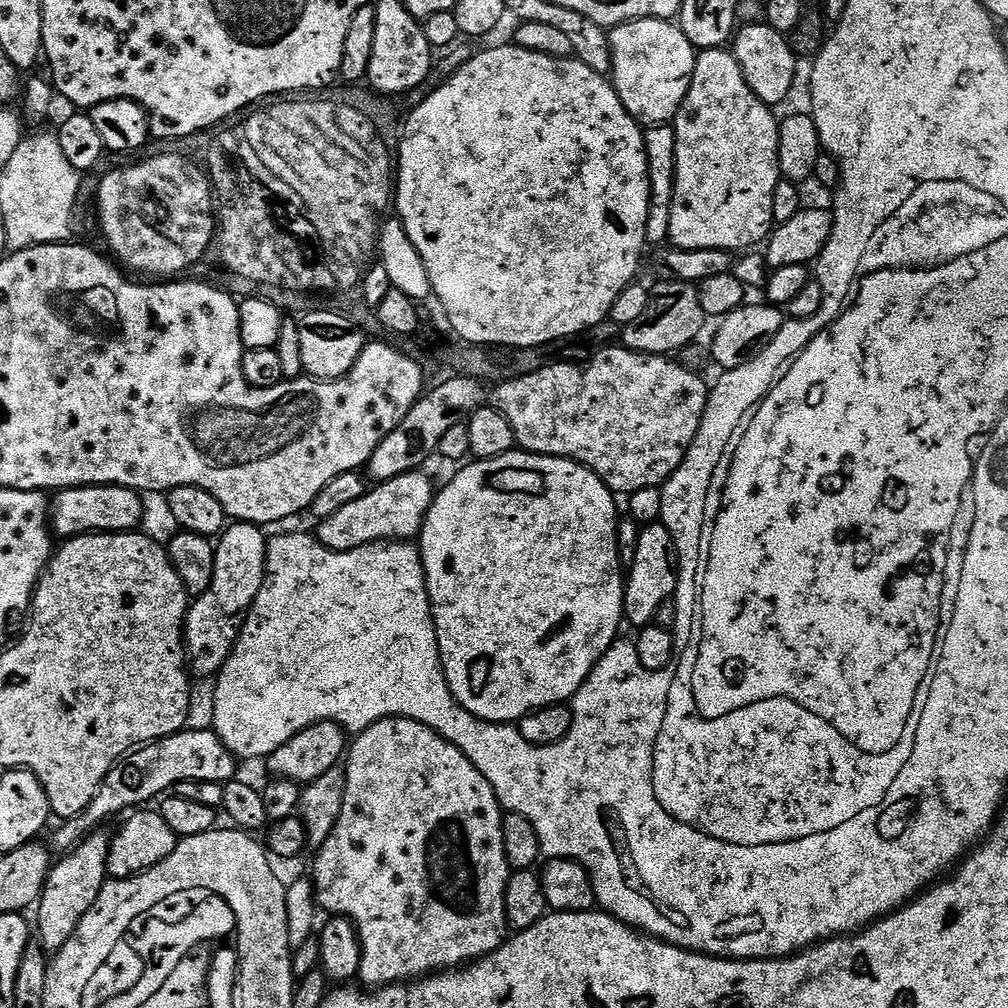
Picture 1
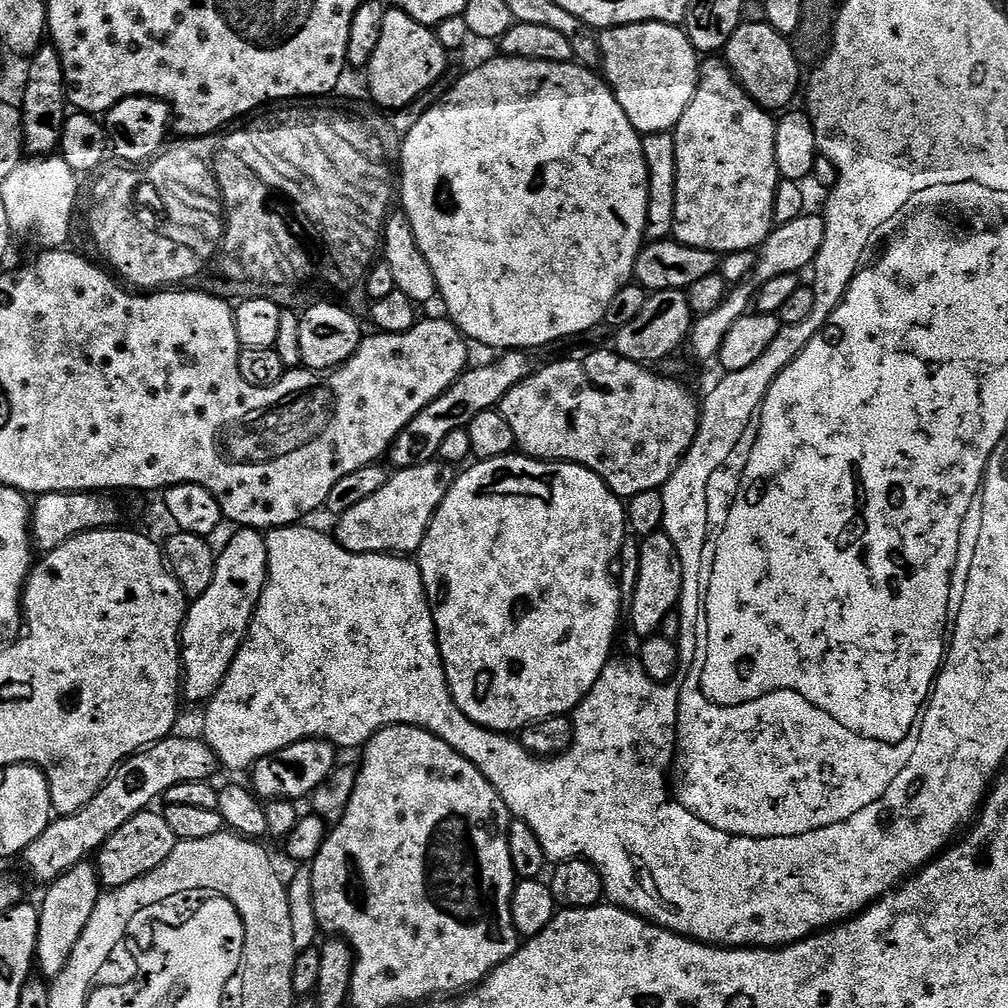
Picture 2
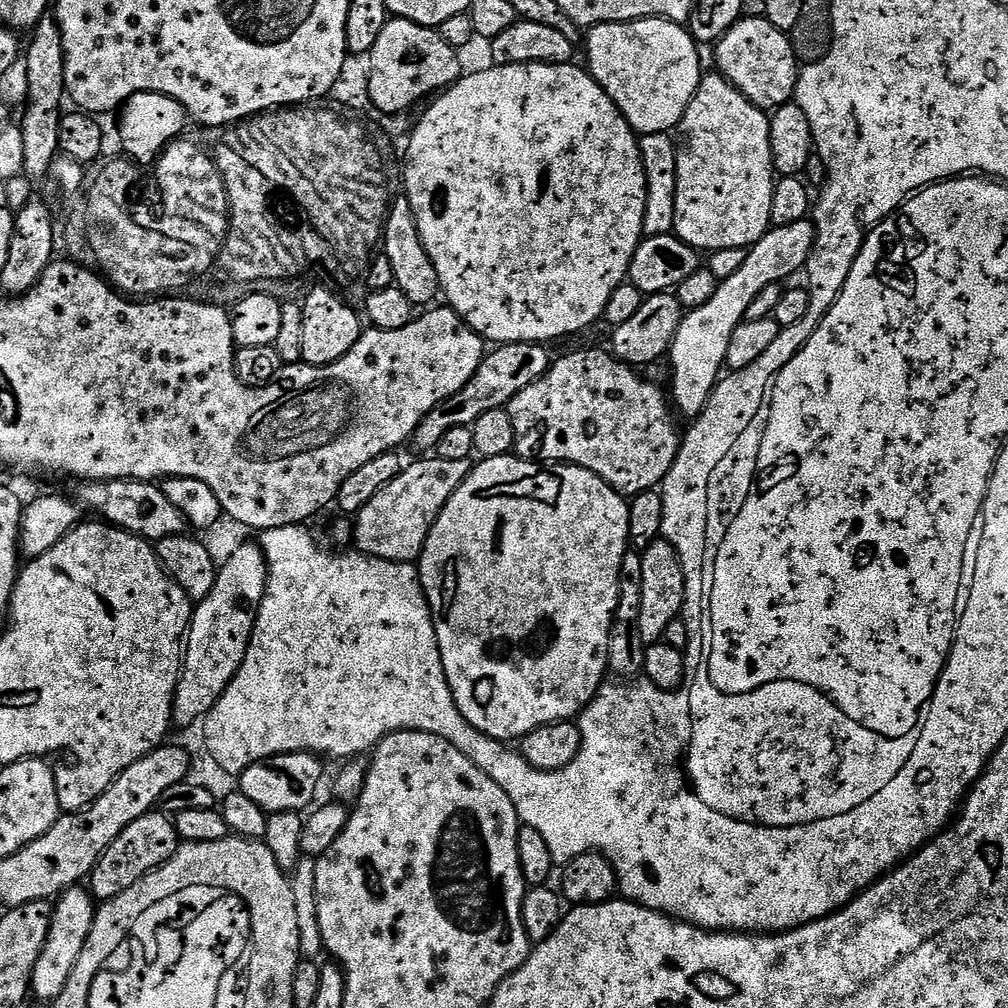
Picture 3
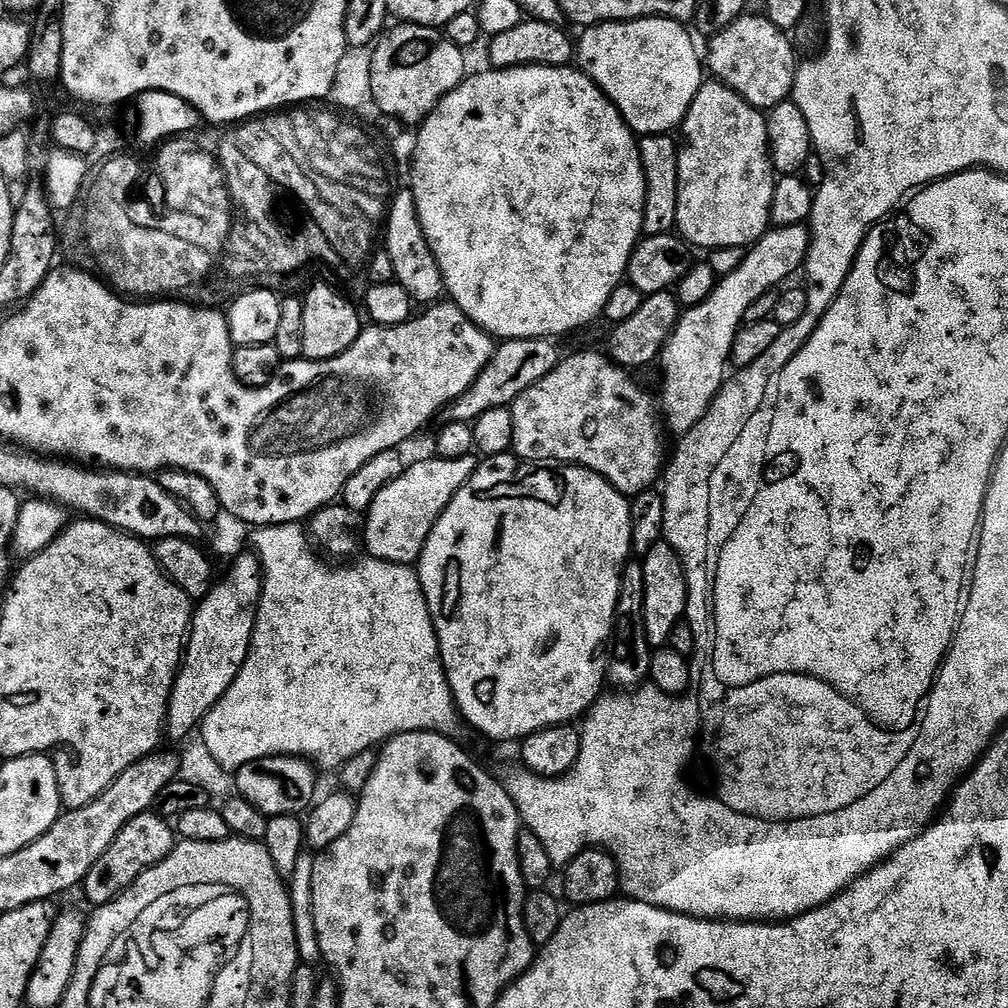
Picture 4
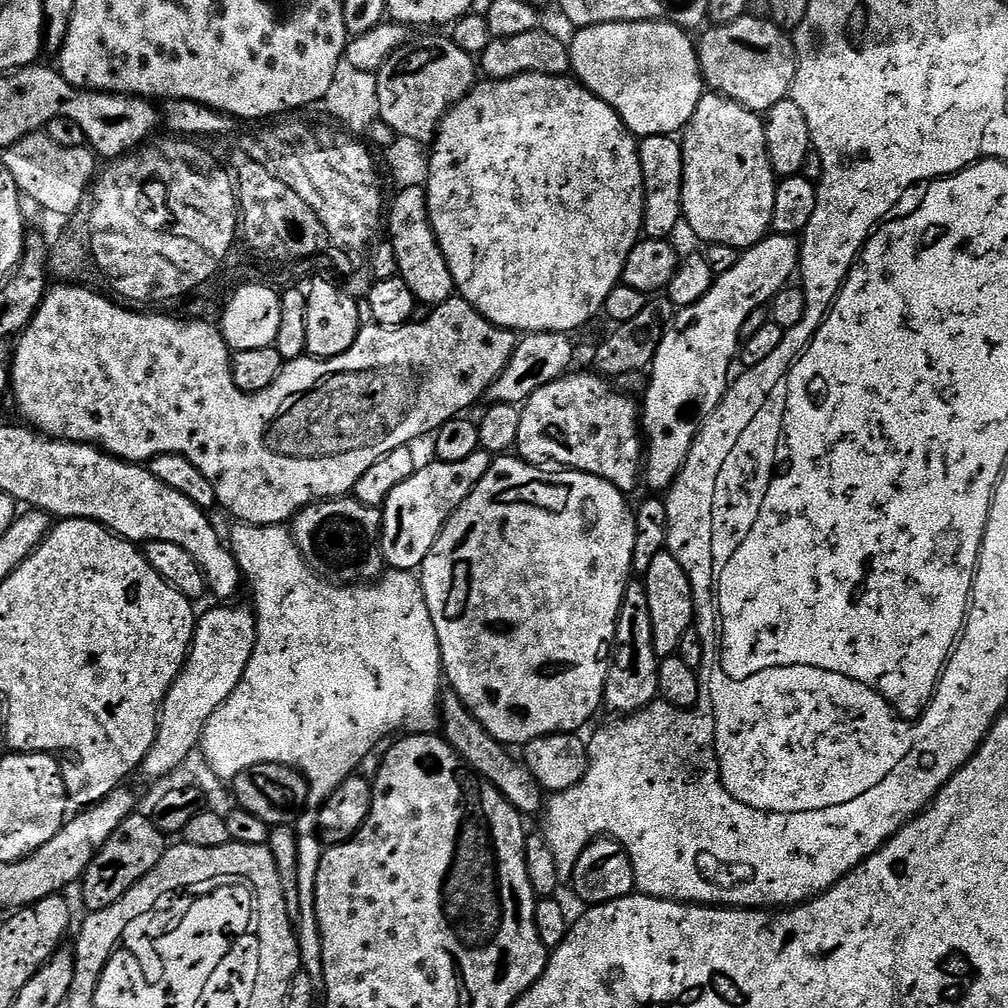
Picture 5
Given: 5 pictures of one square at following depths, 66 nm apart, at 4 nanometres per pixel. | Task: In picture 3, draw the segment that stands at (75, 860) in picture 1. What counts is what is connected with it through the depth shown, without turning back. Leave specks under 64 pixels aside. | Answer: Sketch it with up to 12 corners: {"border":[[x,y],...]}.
{"border":[[67,888],[32,971],[33,997],[55,1002],[90,938],[98,904]]}

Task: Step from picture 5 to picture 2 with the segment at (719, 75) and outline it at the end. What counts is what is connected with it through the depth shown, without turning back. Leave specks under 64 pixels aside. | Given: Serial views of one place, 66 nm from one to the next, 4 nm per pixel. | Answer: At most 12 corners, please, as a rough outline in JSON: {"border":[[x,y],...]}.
{"border":[[741,22],[726,63],[765,110],[787,109],[802,65],[789,37]]}

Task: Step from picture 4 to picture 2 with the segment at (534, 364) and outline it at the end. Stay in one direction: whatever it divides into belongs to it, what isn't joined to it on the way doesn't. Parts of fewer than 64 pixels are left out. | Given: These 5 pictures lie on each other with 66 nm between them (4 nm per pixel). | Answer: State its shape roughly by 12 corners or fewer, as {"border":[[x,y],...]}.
{"border":[[527,351],[469,367],[392,443],[391,467],[431,464],[446,434],[534,371]]}

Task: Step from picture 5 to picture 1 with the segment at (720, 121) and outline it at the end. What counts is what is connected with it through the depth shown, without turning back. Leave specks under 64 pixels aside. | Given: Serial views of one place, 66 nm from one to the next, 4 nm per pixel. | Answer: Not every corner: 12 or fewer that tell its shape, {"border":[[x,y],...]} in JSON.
{"border":[[724,48],[676,111],[668,240],[767,241],[780,126]]}

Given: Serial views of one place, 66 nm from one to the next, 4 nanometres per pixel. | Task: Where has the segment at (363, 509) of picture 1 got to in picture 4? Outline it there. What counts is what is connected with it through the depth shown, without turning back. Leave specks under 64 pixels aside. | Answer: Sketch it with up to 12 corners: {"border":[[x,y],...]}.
{"border":[[475,455],[409,463],[366,513],[371,559],[415,565]]}

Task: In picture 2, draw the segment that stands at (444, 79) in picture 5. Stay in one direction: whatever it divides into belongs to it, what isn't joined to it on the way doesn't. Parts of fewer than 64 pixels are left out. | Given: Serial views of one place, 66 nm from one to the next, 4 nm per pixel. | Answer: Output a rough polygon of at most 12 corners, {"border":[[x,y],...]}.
{"border":[[382,18],[366,69],[381,109],[406,107],[449,71],[429,25]]}

